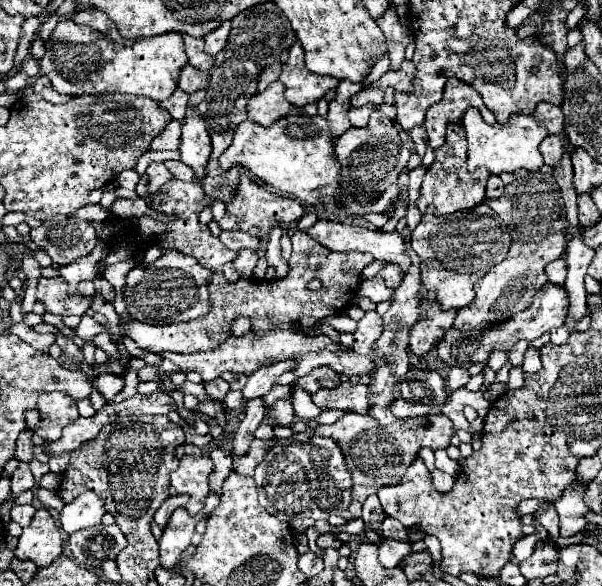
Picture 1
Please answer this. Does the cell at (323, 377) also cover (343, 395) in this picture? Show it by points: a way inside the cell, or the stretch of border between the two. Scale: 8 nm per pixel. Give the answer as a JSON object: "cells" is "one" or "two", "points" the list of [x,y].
{"cells":"two","points":[[312,396],[316,395],[320,390],[333,390],[335,389],[335,387],[338,387],[342,383]]}

